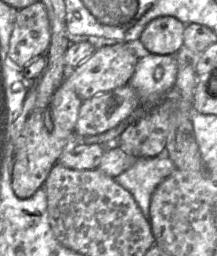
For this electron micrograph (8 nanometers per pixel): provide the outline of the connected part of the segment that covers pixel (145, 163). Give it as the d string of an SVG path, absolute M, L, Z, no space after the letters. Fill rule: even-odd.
M166 154L140 158L114 180L133 196L143 215L149 219L152 194L157 186L175 170L174 163Z

